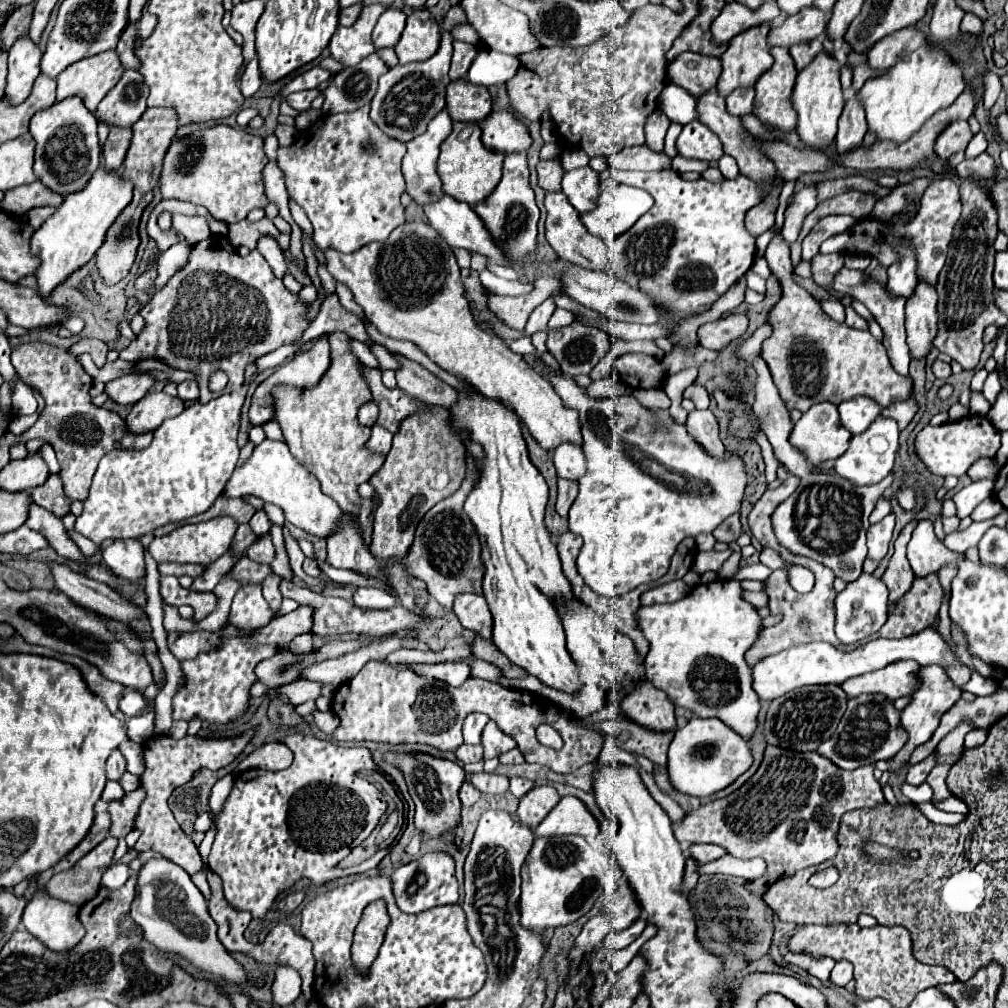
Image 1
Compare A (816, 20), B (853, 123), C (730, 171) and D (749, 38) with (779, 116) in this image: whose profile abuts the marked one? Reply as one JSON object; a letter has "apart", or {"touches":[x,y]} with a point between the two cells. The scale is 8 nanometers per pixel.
{"A":{"touches":[780,46]},"B":"apart","C":"apart","D":{"touches":[767,68]}}

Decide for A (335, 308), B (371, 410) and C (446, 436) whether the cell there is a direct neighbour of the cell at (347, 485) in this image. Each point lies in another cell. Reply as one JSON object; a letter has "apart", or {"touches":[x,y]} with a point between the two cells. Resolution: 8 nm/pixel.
{"A":{"touches":[341,331]},"B":{"touches":[357,415]},"C":{"touches":[372,531]}}

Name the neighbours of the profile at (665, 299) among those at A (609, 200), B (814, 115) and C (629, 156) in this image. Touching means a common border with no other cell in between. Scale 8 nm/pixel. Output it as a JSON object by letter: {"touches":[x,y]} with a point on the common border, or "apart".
{"A":{"touches":[645,212]},"B":"apart","C":{"touches":[641,170]}}

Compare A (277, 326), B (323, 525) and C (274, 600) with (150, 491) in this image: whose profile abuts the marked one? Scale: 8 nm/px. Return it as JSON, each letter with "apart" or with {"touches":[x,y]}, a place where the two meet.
{"A":{"touches":[236,389]},"B":{"touches":[230,477]},"C":"apart"}

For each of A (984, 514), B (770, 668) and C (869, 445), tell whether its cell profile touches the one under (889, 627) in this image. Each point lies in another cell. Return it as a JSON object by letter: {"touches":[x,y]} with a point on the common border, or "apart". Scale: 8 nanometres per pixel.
{"A":"apart","B":{"touches":[903,636]},"C":"apart"}

